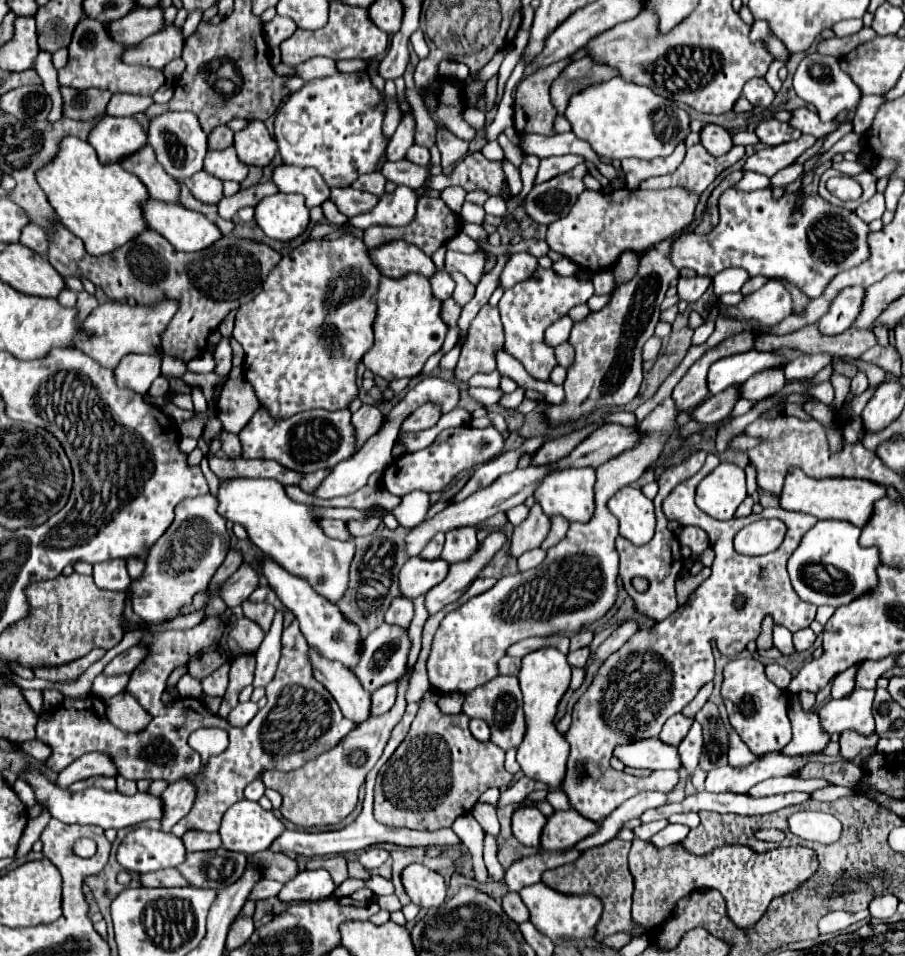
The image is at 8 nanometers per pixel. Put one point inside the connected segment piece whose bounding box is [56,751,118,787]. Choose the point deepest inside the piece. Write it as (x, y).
(93, 764)

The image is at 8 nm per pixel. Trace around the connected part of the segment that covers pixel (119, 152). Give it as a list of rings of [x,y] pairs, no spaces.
[[[104,115],[88,135],[88,143],[96,149],[102,163],[120,161],[132,155],[146,143],[146,133],[134,117],[110,117]]]

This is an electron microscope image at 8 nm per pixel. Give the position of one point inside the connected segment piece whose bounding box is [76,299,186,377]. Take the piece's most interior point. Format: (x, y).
(119, 329)

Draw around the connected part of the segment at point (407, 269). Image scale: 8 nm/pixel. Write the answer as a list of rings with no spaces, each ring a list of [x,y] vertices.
[[[402,239],[390,241],[380,249],[372,249],[370,255],[376,267],[382,269],[382,275],[388,277],[404,277],[408,273],[420,273],[430,279],[438,271],[434,261],[424,251]]]

